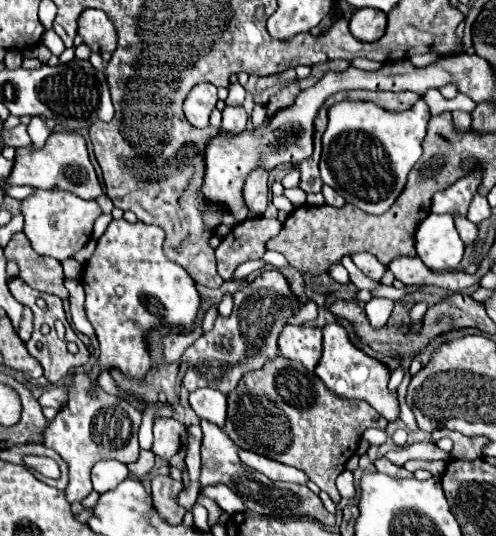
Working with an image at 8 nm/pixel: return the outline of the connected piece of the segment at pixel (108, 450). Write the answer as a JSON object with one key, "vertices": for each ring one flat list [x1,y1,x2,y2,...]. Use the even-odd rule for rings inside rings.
{"vertices":[[76,373,70,381,70,399,56,413,54,419,48,421,44,429,42,443,52,447,70,467,70,483,66,487,66,499,70,503,82,501,90,491,90,471,94,463,102,459,118,459,124,465,130,465,138,459,138,429,142,423,142,413,134,409,128,401,118,399,106,391,98,383,92,383,88,375],[92,387,96,387,92,395]]}

